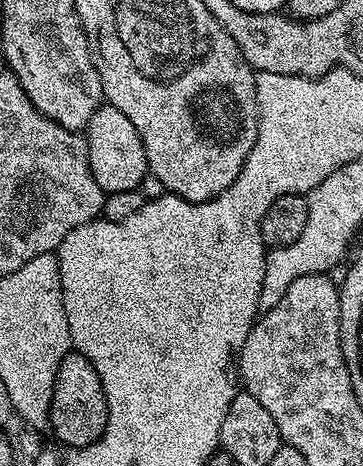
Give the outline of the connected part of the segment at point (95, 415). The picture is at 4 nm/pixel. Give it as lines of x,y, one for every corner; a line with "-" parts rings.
79,354
65,355
57,370
49,410
49,427
54,437
66,443
69,449
86,447
102,435
108,424
107,397
103,393
99,373
95,373
95,365

